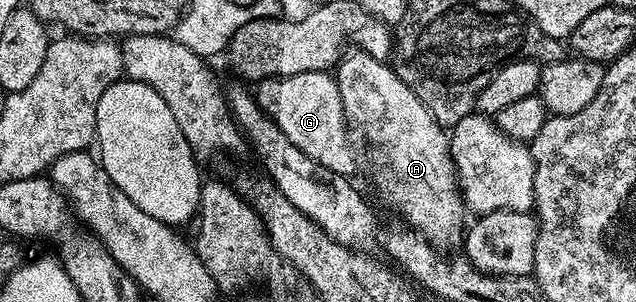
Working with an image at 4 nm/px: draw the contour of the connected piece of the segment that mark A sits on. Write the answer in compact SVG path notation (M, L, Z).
M353 48L346 51L335 68L335 79L348 125L352 129L357 128L375 146L373 156L383 167L377 176L382 198L397 208L412 229L422 233L436 246L443 246L457 233L460 235L465 226L465 203L455 176L448 131L433 120L432 114L421 104L416 93L397 76L392 65L374 59L364 50Z

